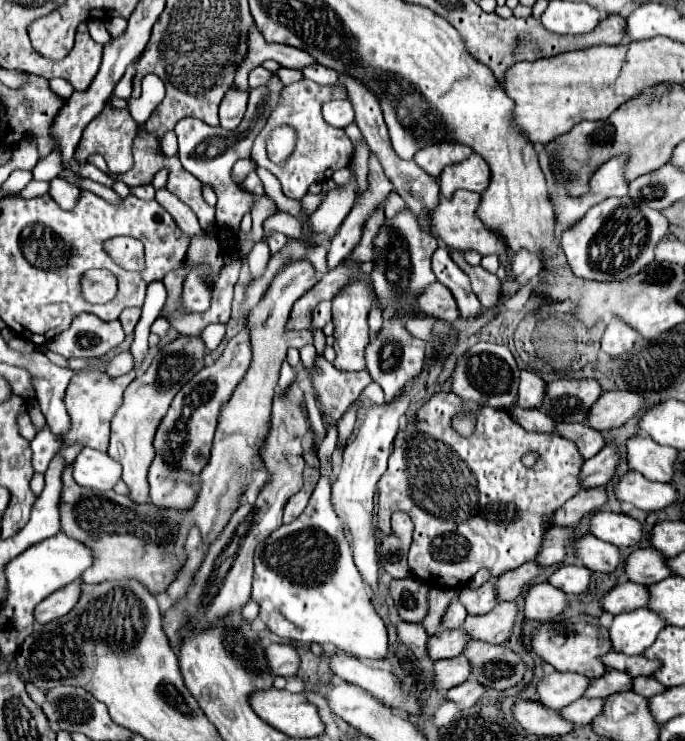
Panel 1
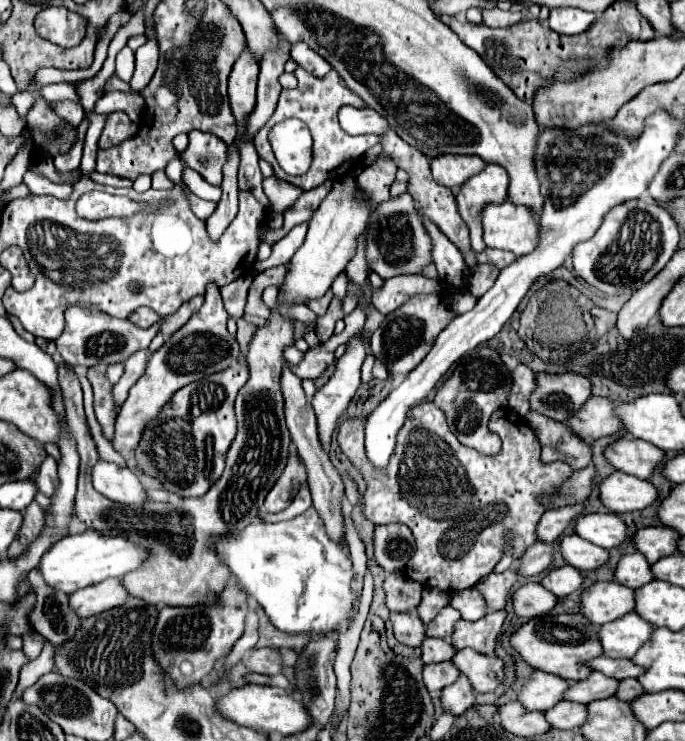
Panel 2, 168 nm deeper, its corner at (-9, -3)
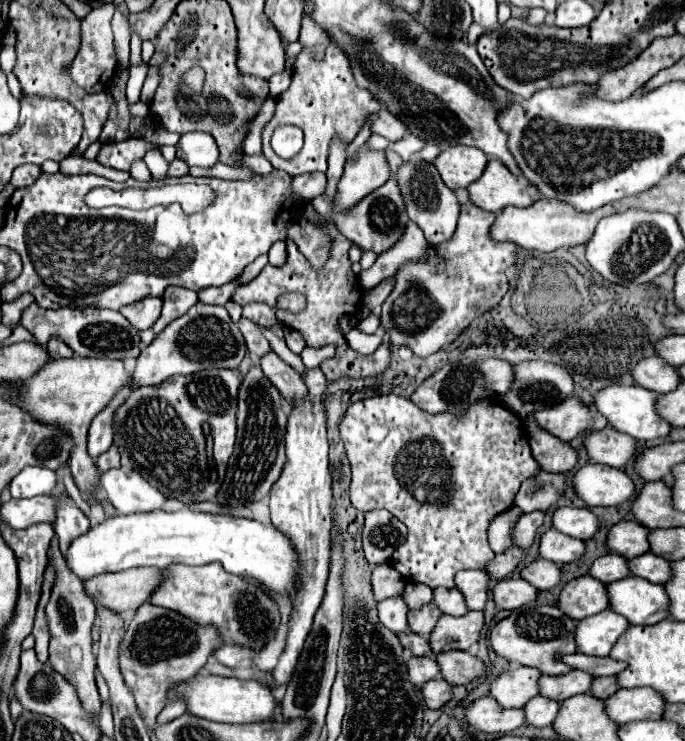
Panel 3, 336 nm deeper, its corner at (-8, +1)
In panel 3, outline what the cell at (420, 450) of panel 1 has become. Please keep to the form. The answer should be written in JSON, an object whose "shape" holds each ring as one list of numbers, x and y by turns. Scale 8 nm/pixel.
{"shape":[[387,394,387,396,373,396,373,398,365,398,359,400,355,404,349,406,341,426,341,438,345,442,345,450,353,468,353,482,351,482,351,502,357,510,367,512,373,508,385,508,389,510,395,518,399,518,407,530,409,530,409,538,405,540,405,544,401,544,395,552,393,552,393,568,411,582,421,582,427,584,429,588,437,588,437,586,445,586,451,588,455,586,453,578,455,572,459,570,471,570,471,568,485,568,485,564,489,560,493,560,493,550,487,542,487,524,501,512,505,512,507,508,513,506,513,498,515,492,519,490,521,482,527,480,529,476,535,476,541,468,539,464,535,464,529,444,527,444,527,434,523,430,523,422,519,416,515,416,511,410,507,410,499,400,495,400,493,396,489,398,481,398,477,402,473,402,463,414,453,414,453,412,441,412,441,414,427,414,419,408,415,408,413,404,409,404,409,398,401,398,395,394]]}

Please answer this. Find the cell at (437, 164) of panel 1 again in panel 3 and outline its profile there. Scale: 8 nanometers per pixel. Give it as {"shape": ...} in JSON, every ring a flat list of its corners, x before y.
{"shape":[[453,146,437,156,435,166,443,182,451,190,457,190,467,188,469,184,481,178,487,166,487,156,471,146]]}

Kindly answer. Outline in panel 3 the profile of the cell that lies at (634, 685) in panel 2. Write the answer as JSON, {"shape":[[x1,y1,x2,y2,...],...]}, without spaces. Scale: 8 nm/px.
{"shape":[[603,676,603,678,595,678,591,682,591,696,595,696,595,698,605,700,615,690,619,690,619,686,615,684,615,676]]}

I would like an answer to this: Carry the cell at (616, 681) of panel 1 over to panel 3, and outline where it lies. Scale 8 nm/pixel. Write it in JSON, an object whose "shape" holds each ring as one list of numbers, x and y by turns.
{"shape":[[571,670,561,676,541,676,539,678,539,694,549,700,561,702,569,696,589,692,591,680,593,680,593,676,583,670]]}

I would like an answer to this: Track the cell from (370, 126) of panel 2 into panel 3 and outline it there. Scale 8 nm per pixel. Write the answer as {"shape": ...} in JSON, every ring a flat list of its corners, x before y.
{"shape":[[381,110,373,120,371,120,371,132,373,134,381,134,391,142,401,140,407,134,407,126,403,120,399,120,397,116,393,116,387,110]]}

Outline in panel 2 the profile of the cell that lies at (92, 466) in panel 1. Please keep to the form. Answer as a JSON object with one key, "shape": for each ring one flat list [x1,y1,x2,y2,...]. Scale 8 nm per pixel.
{"shape":[[98,460,92,468,92,482,100,494,120,504,142,504,148,500,138,476,126,466]]}

